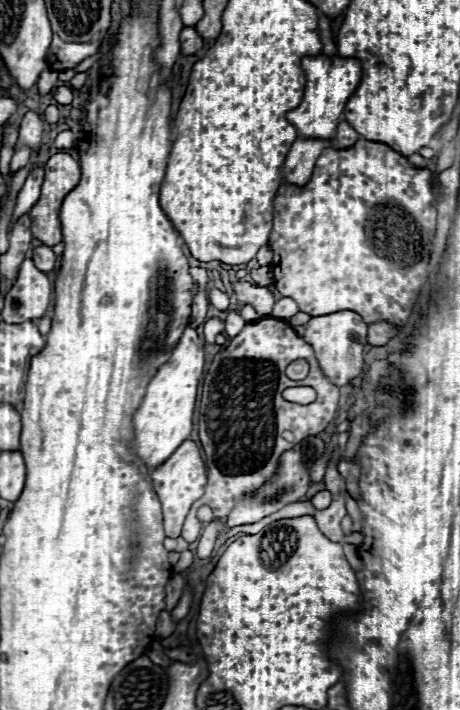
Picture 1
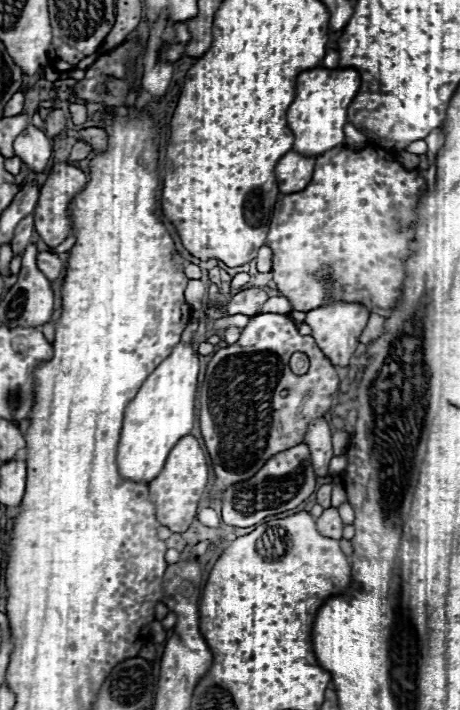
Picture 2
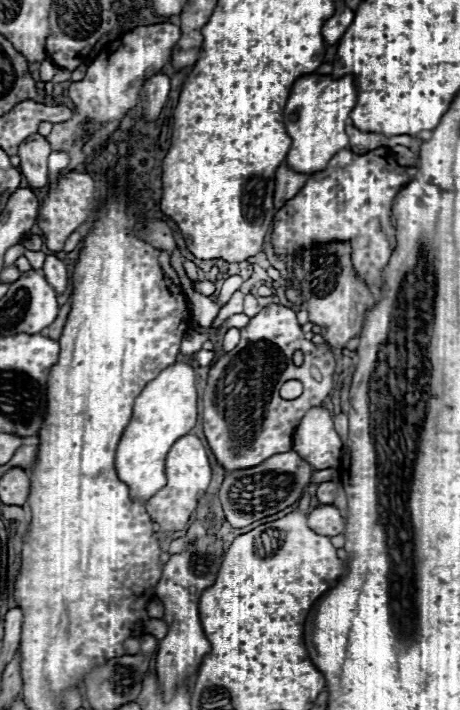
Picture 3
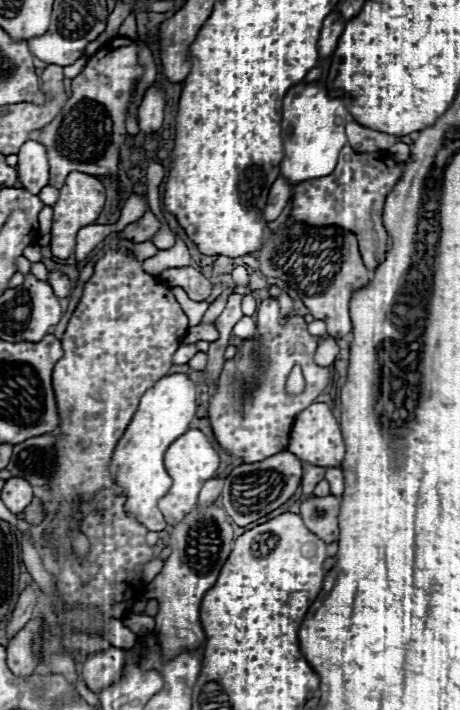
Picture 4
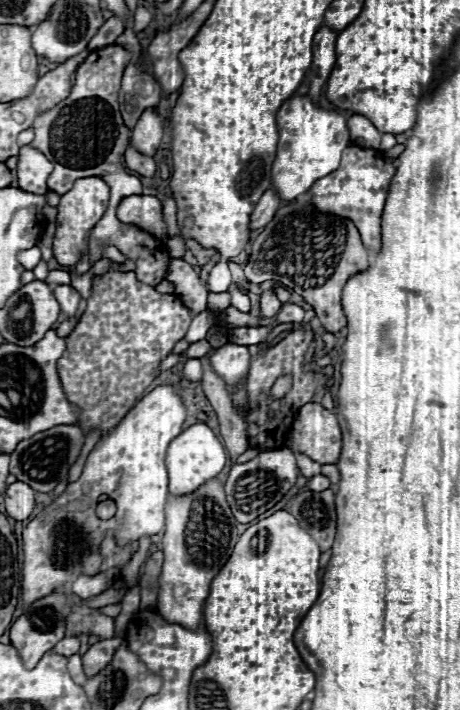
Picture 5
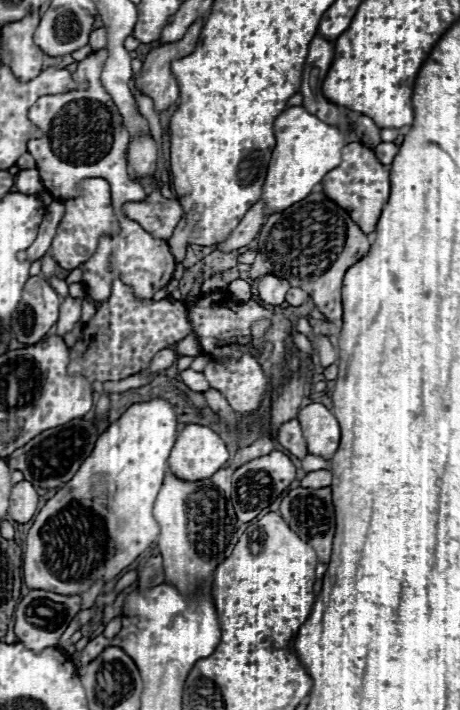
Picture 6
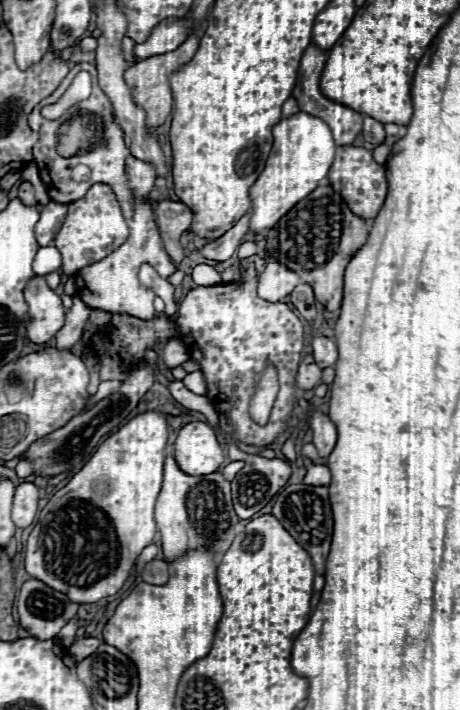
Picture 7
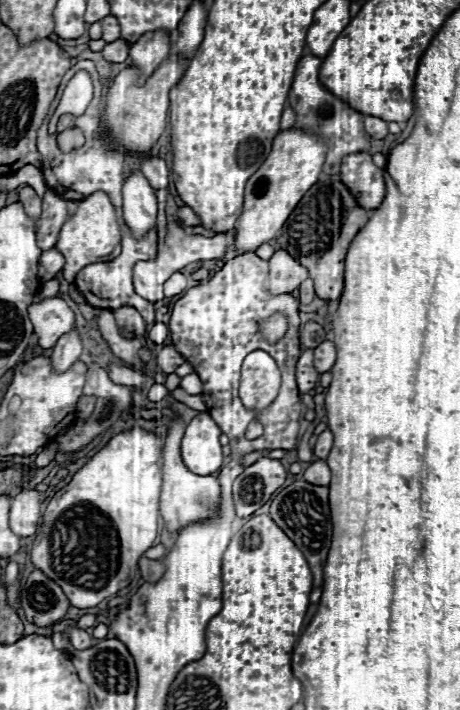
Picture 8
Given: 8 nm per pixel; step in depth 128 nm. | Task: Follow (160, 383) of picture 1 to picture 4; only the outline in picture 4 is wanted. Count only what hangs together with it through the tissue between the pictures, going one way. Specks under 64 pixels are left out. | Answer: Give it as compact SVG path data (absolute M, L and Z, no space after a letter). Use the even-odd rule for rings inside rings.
M186 374L162 376L152 388L148 388L140 400L140 406L128 424L124 436L118 440L112 454L110 472L114 482L126 492L126 510L134 514L148 530L160 532L168 524L158 510L158 500L168 492L172 478L164 468L164 452L168 446L188 430L196 414L196 388Z

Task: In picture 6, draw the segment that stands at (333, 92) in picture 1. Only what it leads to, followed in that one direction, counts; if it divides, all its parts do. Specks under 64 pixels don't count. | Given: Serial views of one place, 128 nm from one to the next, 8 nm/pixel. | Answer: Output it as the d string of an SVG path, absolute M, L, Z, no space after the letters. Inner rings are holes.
M304 106L286 108L274 120L276 148L272 152L266 182L262 188L262 200L266 202L266 214L274 214L306 198L312 188L340 164L340 152L344 142L344 132L330 126L310 114Z

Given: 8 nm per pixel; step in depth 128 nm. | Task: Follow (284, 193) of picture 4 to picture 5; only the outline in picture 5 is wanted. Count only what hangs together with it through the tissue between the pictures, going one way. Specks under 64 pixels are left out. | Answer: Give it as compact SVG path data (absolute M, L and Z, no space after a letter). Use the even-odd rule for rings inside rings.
M268 188L268 190L262 194L260 202L256 204L256 208L254 208L254 212L252 212L250 230L266 226L266 222L270 222L270 218L274 218L278 206L280 206L278 194L274 194L274 188Z

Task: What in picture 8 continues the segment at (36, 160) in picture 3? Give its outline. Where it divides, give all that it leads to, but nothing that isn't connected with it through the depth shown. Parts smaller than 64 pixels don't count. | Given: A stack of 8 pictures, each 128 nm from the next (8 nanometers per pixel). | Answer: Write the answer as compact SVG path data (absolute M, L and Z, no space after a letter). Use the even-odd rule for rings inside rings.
M30 186L20 190L20 202L24 204L24 210L26 210L26 214L30 218L34 218L34 220L40 218L40 204L42 204L42 200L36 196L36 192Z

